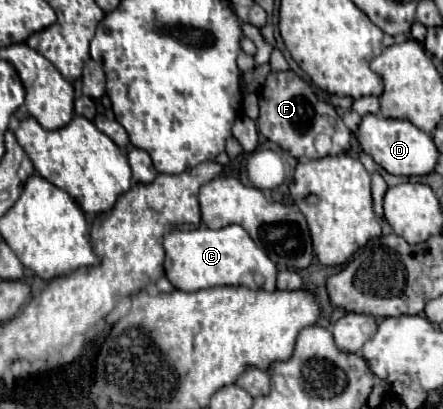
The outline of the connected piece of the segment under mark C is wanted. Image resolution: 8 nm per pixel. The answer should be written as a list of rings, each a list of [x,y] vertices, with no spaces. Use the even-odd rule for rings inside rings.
[[[227,225],[223,229],[199,227],[193,231],[173,229],[163,237],[165,275],[173,287],[181,291],[199,291],[215,285],[249,285],[253,289],[275,289],[275,263],[263,253],[241,225]]]

